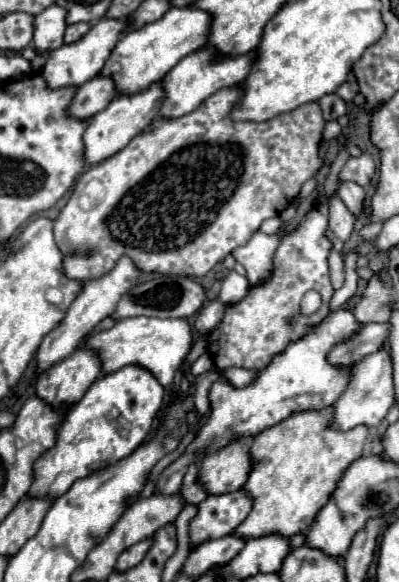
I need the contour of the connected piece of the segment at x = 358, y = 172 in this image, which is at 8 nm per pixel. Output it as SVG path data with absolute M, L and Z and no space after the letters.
M360 154L348 158L348 162L342 168L340 180L354 180L360 186L366 186L372 176L374 176L374 160L370 158L370 154Z

